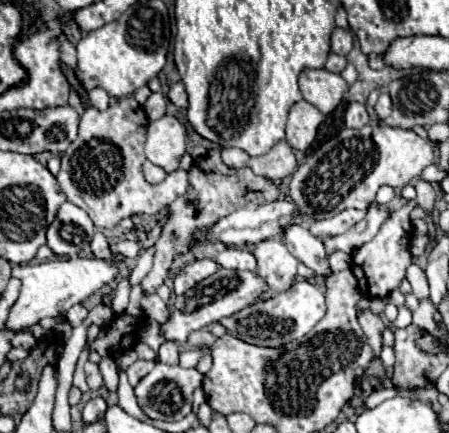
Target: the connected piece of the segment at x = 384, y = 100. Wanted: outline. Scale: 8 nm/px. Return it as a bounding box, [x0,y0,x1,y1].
[374,92,392,118]

